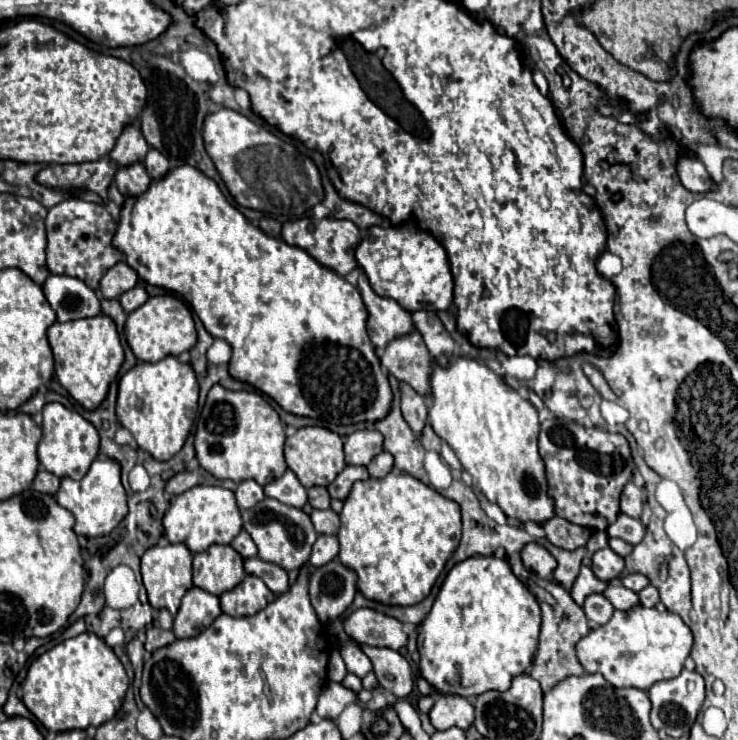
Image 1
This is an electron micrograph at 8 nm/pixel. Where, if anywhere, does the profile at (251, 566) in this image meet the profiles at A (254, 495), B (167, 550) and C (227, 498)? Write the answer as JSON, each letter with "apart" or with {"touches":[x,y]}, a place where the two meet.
{"A":"apart","B":"apart","C":"apart"}

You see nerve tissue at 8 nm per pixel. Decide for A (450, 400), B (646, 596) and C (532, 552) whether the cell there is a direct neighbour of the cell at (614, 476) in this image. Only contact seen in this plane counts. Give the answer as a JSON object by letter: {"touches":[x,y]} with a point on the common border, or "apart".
{"A":{"touches":[545,471]},"B":"apart","C":"apart"}

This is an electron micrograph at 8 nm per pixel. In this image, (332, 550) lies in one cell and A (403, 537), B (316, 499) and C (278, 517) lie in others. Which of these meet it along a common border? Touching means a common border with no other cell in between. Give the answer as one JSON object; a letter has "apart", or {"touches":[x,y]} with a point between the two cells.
{"A":{"touches":[339,546]},"B":"apart","C":{"touches":[311,549]}}

